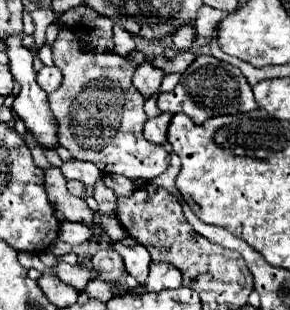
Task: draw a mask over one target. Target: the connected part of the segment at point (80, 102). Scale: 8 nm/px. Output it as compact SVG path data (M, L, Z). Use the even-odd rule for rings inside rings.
M62 27L56 43L52 45L54 65L60 67L60 71L64 75L62 85L54 93L48 95L48 105L50 105L50 111L52 111L52 115L56 119L56 127L58 127L58 143L62 147L66 147L72 157L92 161L104 175L118 173L128 179L142 177L146 181L158 177L168 167L170 151L166 145L156 145L142 135L142 127L146 121L146 113L142 107L144 107L146 99L132 85L132 75L134 75L136 67L146 61L146 57L140 51L132 51L126 57L116 55L116 53L88 53L82 47L82 37L84 37L82 29Z

